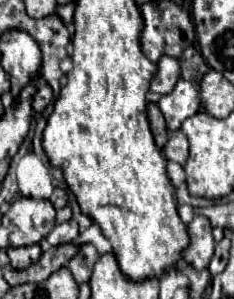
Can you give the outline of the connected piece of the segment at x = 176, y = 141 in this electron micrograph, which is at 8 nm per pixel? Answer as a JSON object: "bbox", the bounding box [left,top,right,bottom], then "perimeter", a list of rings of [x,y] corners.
{"bbox":[164,130,188,166],"perimeter":[[[176,130],[176,132],[170,132],[170,138],[164,146],[164,156],[172,162],[178,162],[184,166],[186,158],[188,158],[188,138],[184,136],[182,130]]]}

